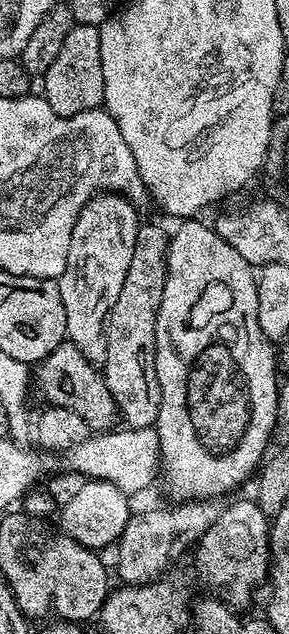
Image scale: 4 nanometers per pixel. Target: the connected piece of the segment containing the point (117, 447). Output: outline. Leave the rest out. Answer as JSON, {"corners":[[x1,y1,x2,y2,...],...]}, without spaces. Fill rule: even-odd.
{"corners":[[120,426,92,435,89,440,82,442,82,446,63,453,62,460,65,464,63,467,71,473,90,480,105,480,118,486,118,490,135,494,146,491,155,480,157,483,158,473,154,470,154,464,161,464,160,439,155,427,136,429]]}

